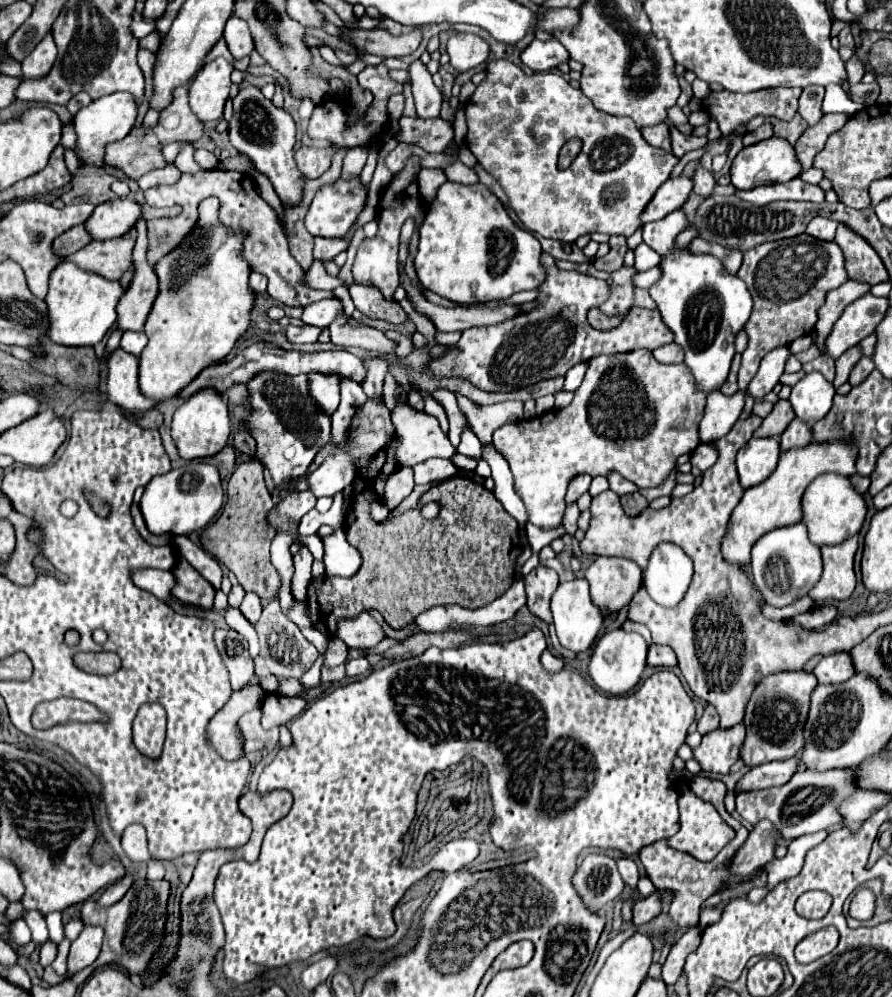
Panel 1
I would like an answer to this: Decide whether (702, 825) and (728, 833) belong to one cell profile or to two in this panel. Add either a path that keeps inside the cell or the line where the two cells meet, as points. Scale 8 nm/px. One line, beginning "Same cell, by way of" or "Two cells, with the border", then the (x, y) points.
Same cell, by way of (714, 828)

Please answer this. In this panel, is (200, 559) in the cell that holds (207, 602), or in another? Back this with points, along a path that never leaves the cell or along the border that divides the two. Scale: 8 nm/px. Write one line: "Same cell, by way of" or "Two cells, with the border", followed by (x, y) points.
Two cells, with the border (178, 555), (182, 555), (217, 591)

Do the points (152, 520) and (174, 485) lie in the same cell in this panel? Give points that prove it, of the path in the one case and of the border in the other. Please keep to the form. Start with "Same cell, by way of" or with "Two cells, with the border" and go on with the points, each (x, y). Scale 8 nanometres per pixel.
Same cell, by way of (155, 516)

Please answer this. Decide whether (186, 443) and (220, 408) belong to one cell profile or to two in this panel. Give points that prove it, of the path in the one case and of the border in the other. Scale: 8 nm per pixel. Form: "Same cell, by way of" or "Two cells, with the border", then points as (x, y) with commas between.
Same cell, by way of (191, 423)

